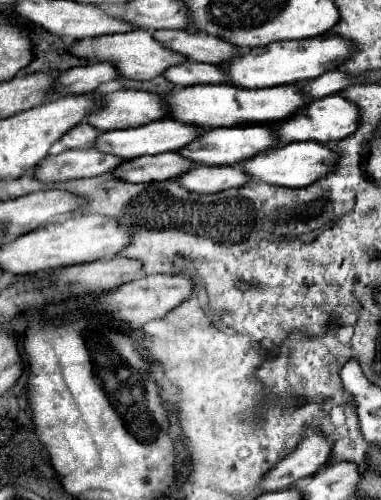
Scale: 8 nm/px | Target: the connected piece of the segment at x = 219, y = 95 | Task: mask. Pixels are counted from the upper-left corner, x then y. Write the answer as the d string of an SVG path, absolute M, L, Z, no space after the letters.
M199 84L191 88L183 88L179 92L167 94L169 104L169 116L203 126L203 128L219 128L219 126L243 126L243 124L277 124L279 120L287 120L295 108L303 108L303 104L309 104L311 100L299 96L299 84L291 86L273 86L263 90L245 90L235 88L231 84Z

